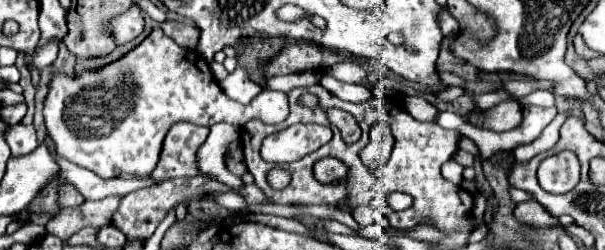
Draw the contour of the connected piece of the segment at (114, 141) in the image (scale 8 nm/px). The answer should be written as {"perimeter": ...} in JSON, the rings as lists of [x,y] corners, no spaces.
{"perimeter":[[[154,28],[150,36],[144,38],[134,50],[102,68],[84,70],[76,76],[56,72],[54,78],[48,82],[44,118],[46,130],[56,142],[58,154],[68,158],[70,162],[92,170],[100,178],[146,178],[158,164],[162,140],[172,124],[186,120],[204,126],[212,126],[216,122],[230,122],[234,126],[242,126],[250,118],[262,118],[266,124],[280,124],[288,118],[288,94],[264,90],[248,106],[242,106],[224,94],[216,78],[212,76],[208,62],[202,56],[180,48],[172,38],[162,32],[162,28]]]}

